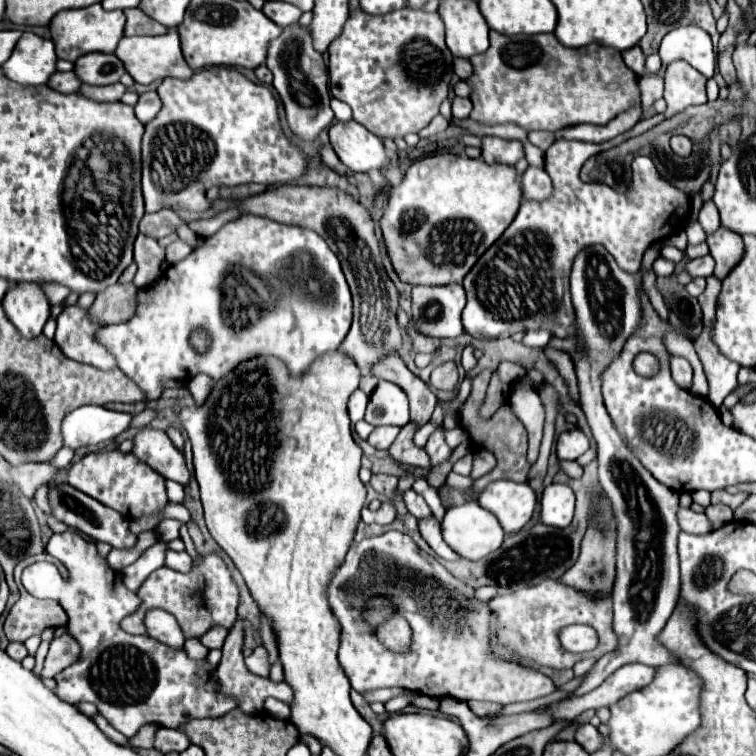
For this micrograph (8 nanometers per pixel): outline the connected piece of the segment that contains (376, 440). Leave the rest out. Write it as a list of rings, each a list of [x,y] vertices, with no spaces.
[[[380,426],[374,428],[374,432],[368,436],[368,442],[378,450],[388,450],[390,444],[396,440],[398,432],[400,432],[398,426]]]

